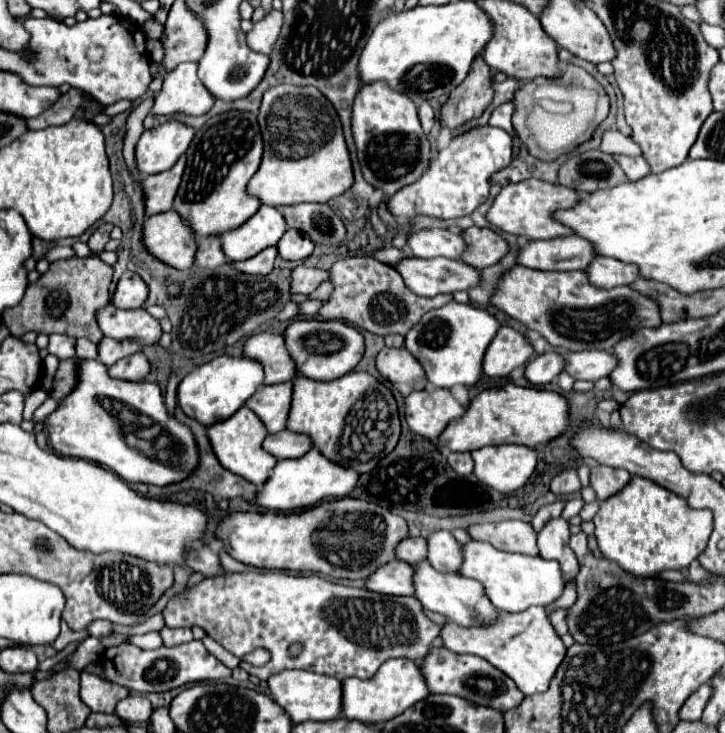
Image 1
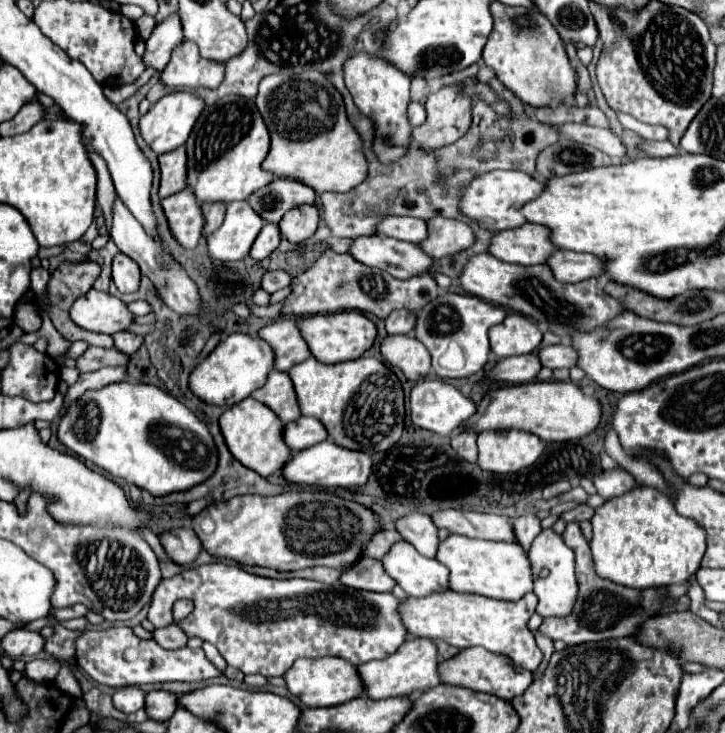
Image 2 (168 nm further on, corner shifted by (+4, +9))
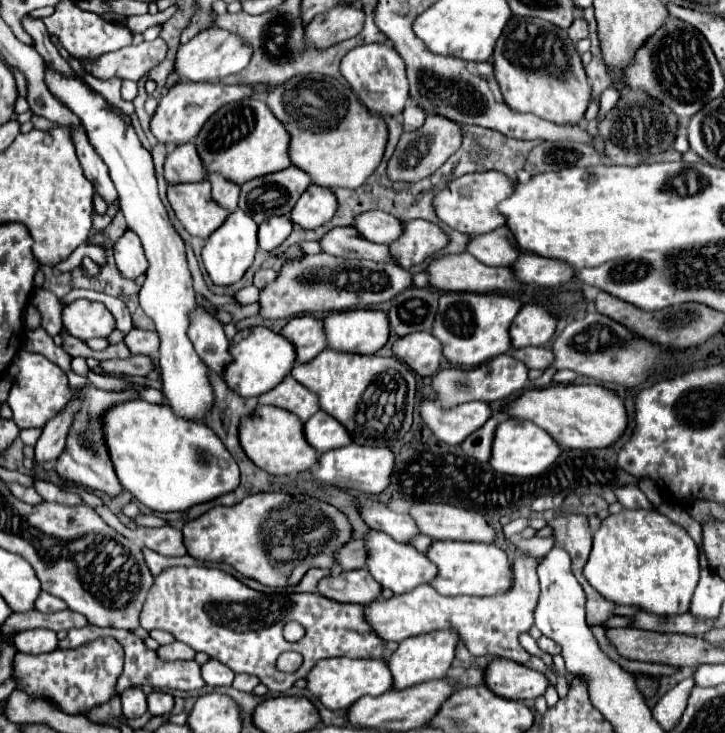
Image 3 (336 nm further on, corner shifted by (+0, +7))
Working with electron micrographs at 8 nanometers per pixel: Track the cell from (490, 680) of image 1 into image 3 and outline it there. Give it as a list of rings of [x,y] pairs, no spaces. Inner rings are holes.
[[[495,658],[487,666],[485,682],[495,694],[509,700],[529,700],[543,696],[549,686],[549,678],[543,672],[505,658]]]

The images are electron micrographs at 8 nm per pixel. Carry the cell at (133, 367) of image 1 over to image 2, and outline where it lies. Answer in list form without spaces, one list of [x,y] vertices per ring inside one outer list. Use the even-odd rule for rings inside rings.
[[[127,366],[125,368],[101,368],[97,372],[89,372],[89,374],[81,374],[79,380],[69,386],[67,396],[65,396],[65,406],[75,402],[77,398],[81,398],[87,390],[97,390],[107,386],[109,382],[121,382],[127,376]]]

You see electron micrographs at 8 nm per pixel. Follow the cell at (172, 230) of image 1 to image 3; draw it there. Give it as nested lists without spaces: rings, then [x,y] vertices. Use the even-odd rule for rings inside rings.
[[[207,180],[195,184],[169,184],[167,196],[185,230],[199,238],[209,238],[209,234],[229,216],[229,210],[213,202],[211,184]]]

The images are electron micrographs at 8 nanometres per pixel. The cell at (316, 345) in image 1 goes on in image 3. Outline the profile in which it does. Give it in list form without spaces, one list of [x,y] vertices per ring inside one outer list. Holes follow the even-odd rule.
[[[381,310],[335,312],[325,318],[325,334],[337,352],[375,354],[389,340],[389,320]]]

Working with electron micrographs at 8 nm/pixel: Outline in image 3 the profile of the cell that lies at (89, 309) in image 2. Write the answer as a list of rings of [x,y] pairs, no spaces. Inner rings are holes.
[[[85,298],[63,306],[61,320],[63,330],[79,340],[107,336],[115,328],[115,318],[111,316],[111,312],[103,304],[89,302]]]

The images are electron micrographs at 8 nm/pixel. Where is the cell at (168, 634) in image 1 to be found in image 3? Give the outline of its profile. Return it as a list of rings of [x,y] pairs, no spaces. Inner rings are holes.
[[[173,642],[173,644],[167,644],[167,646],[159,646],[157,650],[157,656],[161,660],[167,660],[167,662],[175,662],[175,660],[193,660],[195,658],[195,650],[181,644],[181,642]]]

